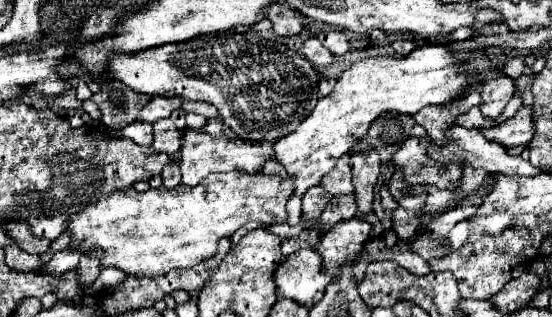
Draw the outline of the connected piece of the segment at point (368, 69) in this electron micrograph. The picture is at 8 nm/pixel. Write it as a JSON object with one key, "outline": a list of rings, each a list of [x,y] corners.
{"outline":[[[421,44],[405,58],[365,58],[349,66],[335,84],[329,96],[319,98],[313,112],[297,126],[273,142],[275,158],[293,176],[295,190],[286,205],[287,223],[296,225],[302,214],[302,198],[310,188],[333,170],[335,162],[347,154],[367,132],[369,124],[383,112],[415,114],[429,104],[447,104],[455,100],[471,78],[459,68],[453,50],[441,44]]]}

